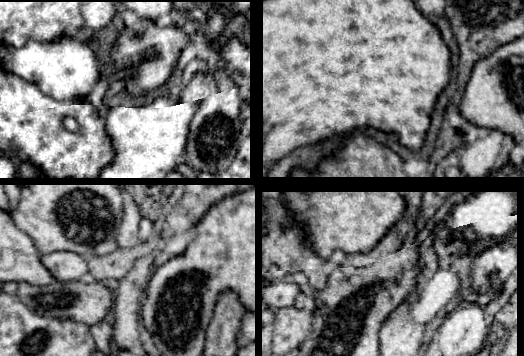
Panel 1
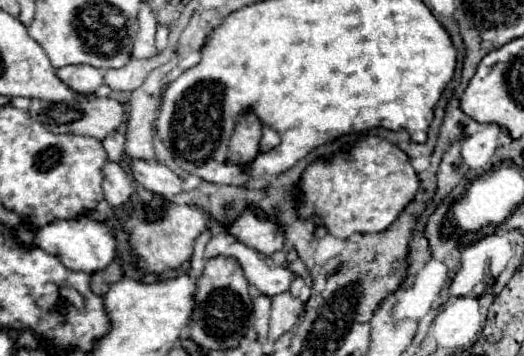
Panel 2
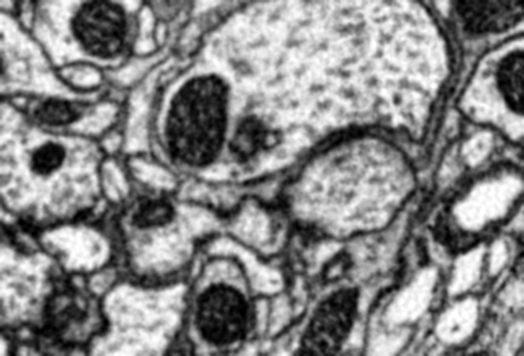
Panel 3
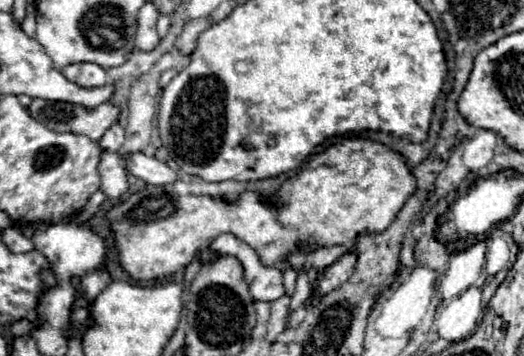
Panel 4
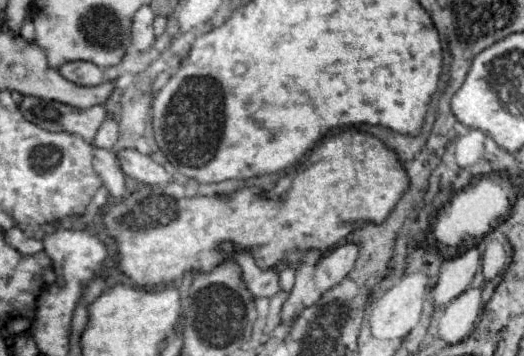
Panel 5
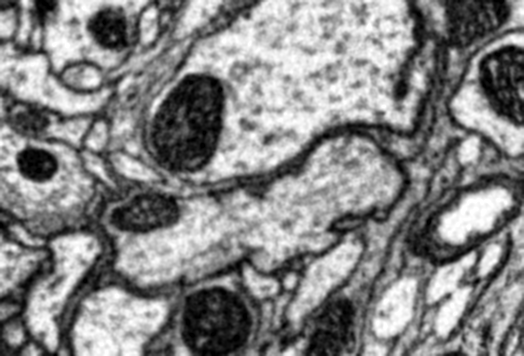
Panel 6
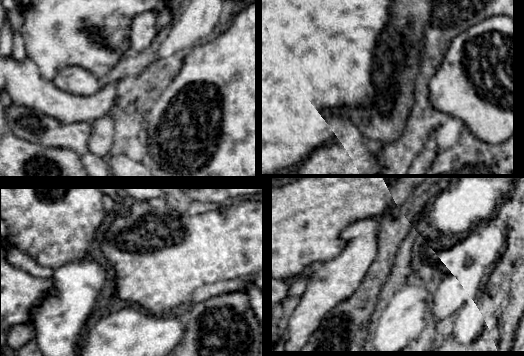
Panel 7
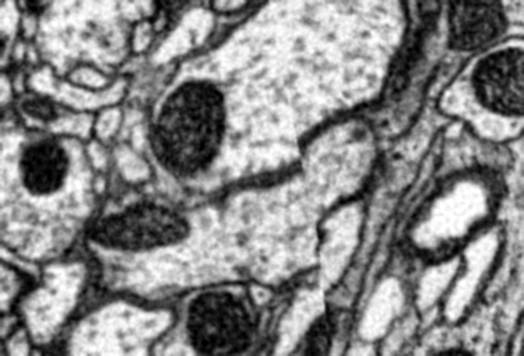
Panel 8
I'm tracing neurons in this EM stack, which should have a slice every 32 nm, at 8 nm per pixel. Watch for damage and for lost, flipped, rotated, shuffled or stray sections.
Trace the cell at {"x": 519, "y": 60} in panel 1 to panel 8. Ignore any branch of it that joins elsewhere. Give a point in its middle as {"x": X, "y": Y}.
{"x": 505, "y": 89}

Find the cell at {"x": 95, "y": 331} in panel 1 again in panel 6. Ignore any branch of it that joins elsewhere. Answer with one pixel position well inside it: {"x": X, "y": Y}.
{"x": 96, "y": 142}

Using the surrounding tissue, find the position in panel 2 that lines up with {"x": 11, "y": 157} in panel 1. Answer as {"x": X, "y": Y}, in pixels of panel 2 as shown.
{"x": 11, "y": 330}

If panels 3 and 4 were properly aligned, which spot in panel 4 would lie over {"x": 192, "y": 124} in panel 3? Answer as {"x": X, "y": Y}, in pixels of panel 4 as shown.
{"x": 195, "y": 125}

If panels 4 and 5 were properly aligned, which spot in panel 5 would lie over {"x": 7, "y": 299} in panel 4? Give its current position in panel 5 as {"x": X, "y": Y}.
{"x": 10, "y": 301}

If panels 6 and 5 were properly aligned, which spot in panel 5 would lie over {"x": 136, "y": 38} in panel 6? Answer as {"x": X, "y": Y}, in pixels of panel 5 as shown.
{"x": 130, "y": 38}

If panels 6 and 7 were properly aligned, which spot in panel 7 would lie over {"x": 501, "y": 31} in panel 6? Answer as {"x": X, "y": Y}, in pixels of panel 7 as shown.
{"x": 486, "y": 16}

